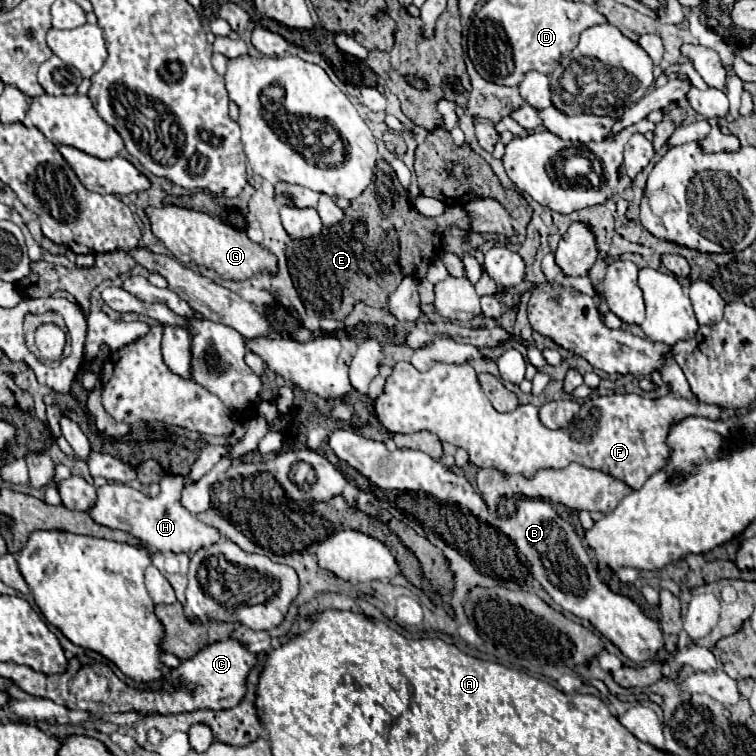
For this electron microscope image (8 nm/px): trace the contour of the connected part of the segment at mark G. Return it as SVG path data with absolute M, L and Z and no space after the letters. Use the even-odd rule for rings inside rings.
M163 204L163 206L147 206L145 214L149 218L155 238L159 238L181 264L197 264L213 268L219 276L231 280L245 280L259 270L275 272L277 268L277 258L259 244L251 242L243 230L235 230L223 224L219 218L213 218L205 212Z

